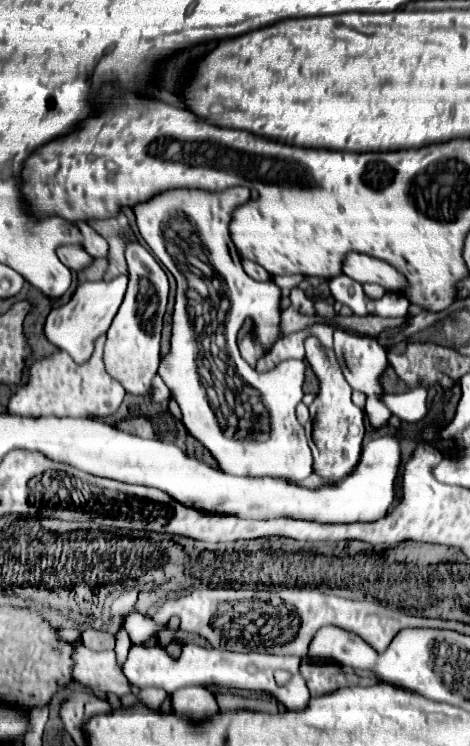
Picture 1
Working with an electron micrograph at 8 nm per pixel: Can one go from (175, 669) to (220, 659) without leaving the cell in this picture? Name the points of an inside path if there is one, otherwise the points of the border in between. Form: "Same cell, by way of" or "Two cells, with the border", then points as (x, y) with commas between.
Same cell, by way of (198, 664)

